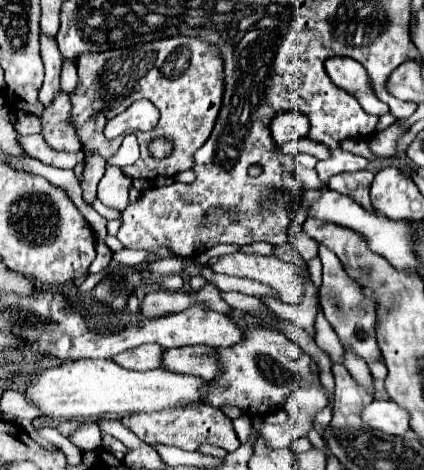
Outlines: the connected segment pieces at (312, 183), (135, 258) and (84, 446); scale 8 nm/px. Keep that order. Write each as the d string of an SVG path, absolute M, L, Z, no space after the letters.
M299 166L299 168L295 168L295 176L301 182L301 186L309 186L309 188L321 188L323 186L315 170L307 170L307 168Z
M121 250L117 254L113 254L115 262L119 264L125 264L125 266L133 266L133 264L139 264L145 260L145 254L147 250Z
M83 422L71 436L71 442L81 450L95 450L102 446L101 430L97 422Z

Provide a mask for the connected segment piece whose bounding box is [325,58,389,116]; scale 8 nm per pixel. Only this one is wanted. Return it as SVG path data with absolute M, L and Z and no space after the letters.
M329 58L325 62L325 70L337 86L345 88L347 92L351 92L357 98L357 102L361 104L361 108L365 112L375 114L375 116L389 114L389 106L373 96L373 92L369 88L367 72L359 62L351 60L351 58Z

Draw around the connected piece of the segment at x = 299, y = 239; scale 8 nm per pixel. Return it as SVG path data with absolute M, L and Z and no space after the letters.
M287 232L287 242L291 242L291 244L295 246L297 254L299 254L305 262L309 262L309 260L313 260L313 258L317 256L317 242L315 242L313 238L309 238L305 232L299 232L299 234Z

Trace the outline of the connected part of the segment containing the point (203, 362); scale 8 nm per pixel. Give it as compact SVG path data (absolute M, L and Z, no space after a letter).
M185 346L185 348L171 348L163 350L161 368L177 374L197 376L205 382L213 380L221 370L217 368L215 350L209 346Z

